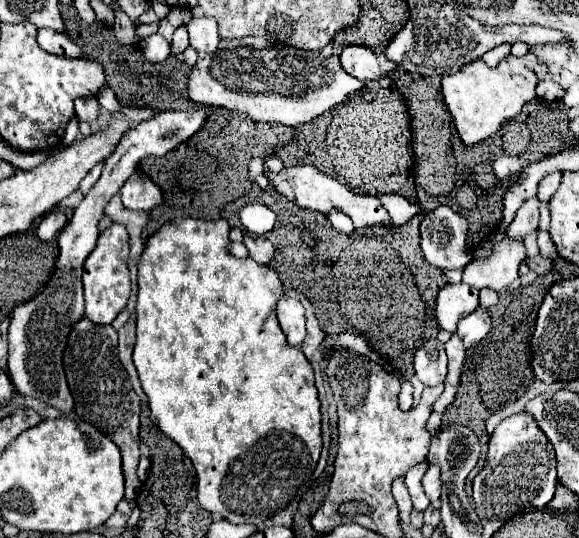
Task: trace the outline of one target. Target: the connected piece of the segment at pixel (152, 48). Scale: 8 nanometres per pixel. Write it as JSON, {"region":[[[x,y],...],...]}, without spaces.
{"region":[[[153,34],[141,42],[141,50],[149,62],[163,62],[171,56],[171,46],[161,34]]]}

